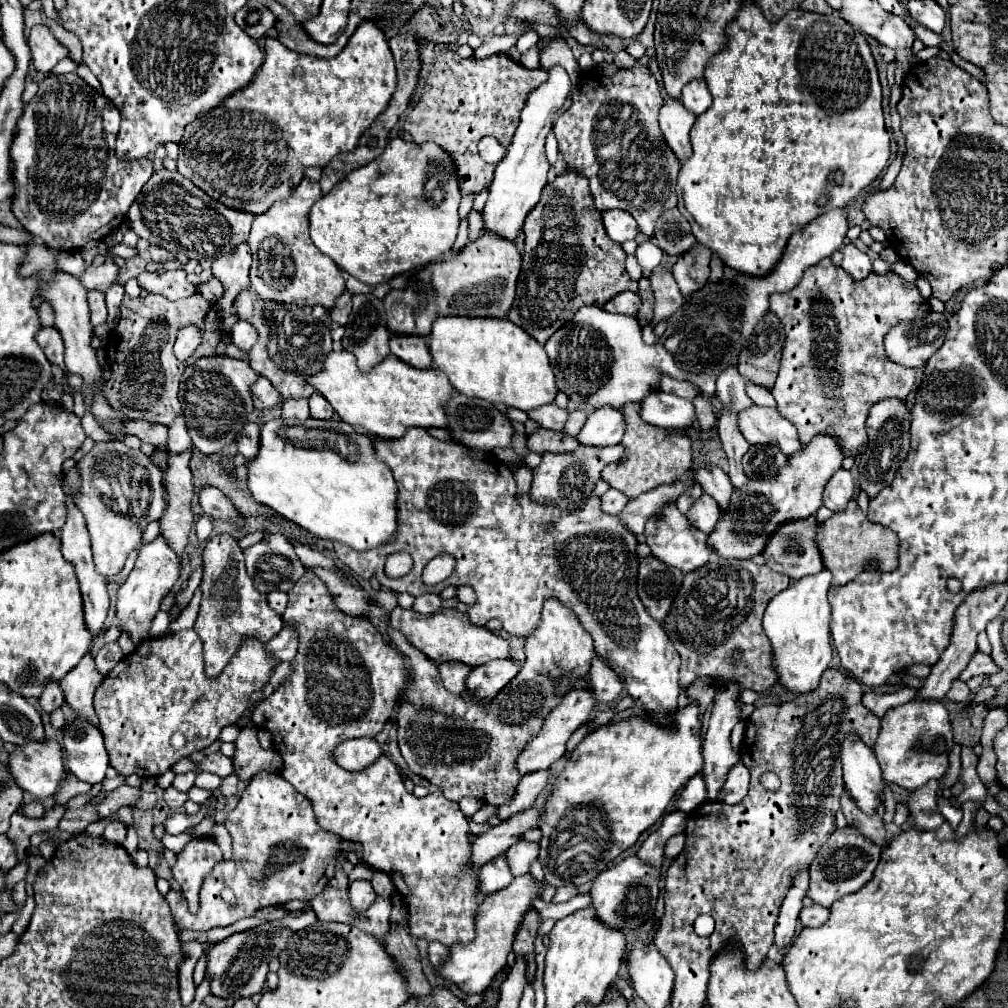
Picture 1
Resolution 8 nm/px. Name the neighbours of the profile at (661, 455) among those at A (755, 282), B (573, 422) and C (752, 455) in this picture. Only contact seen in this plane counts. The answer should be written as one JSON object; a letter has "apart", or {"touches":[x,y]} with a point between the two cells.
{"A":{"touches":[631,402]},"B":"apart","C":"apart"}

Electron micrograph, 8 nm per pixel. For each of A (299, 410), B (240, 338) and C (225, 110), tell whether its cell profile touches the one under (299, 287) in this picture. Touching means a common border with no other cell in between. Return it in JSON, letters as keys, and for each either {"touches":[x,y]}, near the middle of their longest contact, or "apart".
{"A":"apart","B":"apart","C":{"touches":[281,200]}}

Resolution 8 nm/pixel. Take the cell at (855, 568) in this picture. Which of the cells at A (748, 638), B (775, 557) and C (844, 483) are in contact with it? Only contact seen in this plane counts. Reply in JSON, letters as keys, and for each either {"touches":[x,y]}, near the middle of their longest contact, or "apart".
{"A":"apart","B":{"touches":[818,545]},"C":{"touches":[845,506]}}

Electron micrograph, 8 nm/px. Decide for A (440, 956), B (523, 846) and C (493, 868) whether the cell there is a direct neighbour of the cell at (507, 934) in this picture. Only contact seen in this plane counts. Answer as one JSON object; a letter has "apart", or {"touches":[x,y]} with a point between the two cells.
{"A":{"touches":[444,961]},"B":{"touches":[521,874]},"C":{"touches":[501,889]}}

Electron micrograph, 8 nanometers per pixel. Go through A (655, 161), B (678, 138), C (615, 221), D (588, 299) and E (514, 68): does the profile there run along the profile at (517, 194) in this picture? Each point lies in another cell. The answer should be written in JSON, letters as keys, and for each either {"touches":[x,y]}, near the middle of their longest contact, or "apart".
{"A":{"touches":[553,123]},"B":"apart","C":"apart","D":{"touches":[534,205]},"E":{"touches":[524,105]}}

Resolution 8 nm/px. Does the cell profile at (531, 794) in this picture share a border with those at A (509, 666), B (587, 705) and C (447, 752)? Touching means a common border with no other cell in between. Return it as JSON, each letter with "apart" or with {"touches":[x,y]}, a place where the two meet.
{"A":"apart","B":{"touches":[535,772]},"C":{"touches":[513,794]}}

